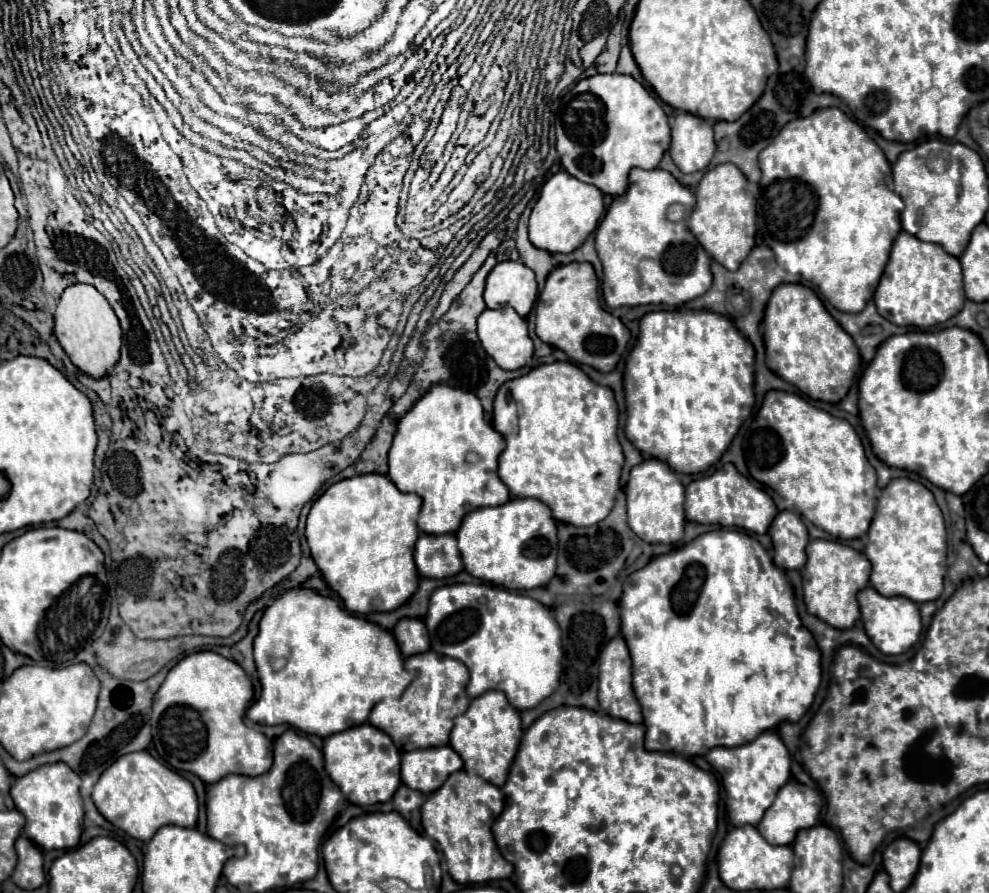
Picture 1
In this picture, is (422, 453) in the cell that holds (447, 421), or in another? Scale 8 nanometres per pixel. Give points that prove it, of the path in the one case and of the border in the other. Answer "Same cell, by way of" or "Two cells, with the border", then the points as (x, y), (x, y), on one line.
Same cell, by way of (433, 450)

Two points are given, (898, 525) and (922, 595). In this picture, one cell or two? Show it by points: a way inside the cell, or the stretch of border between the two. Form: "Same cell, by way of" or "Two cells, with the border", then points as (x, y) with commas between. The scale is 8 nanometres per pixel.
Same cell, by way of (912, 557), (904, 561)

